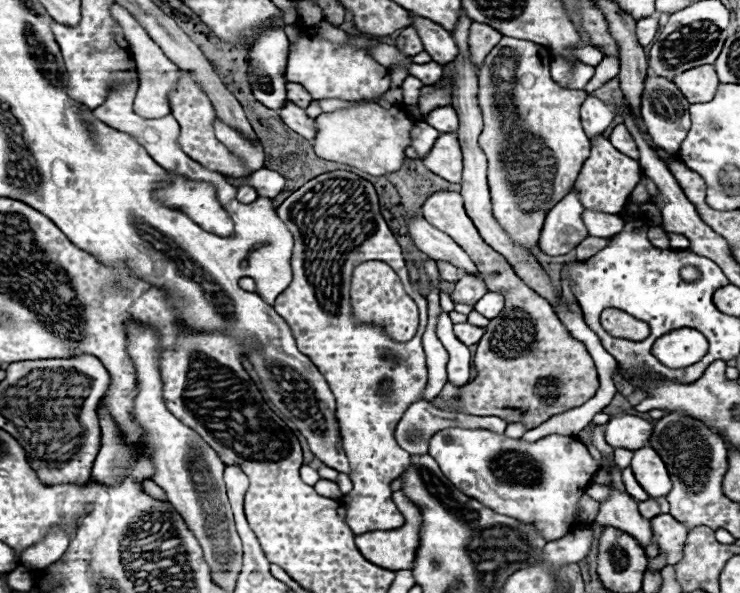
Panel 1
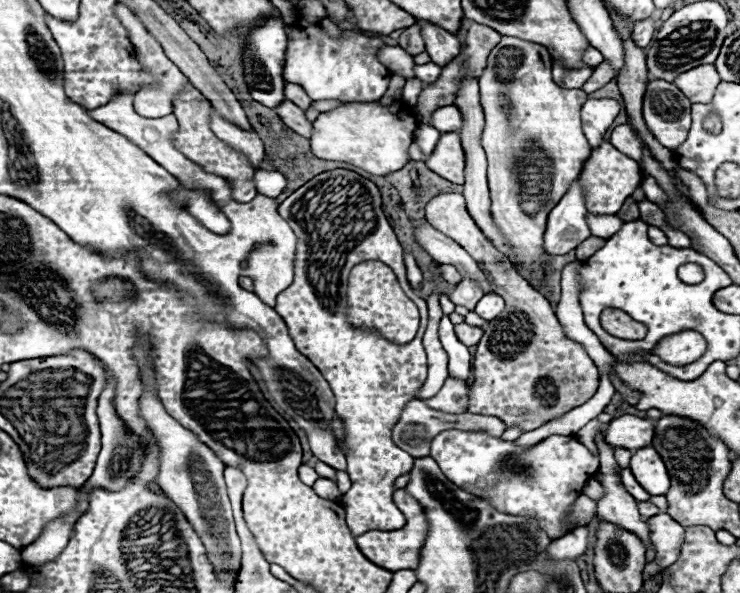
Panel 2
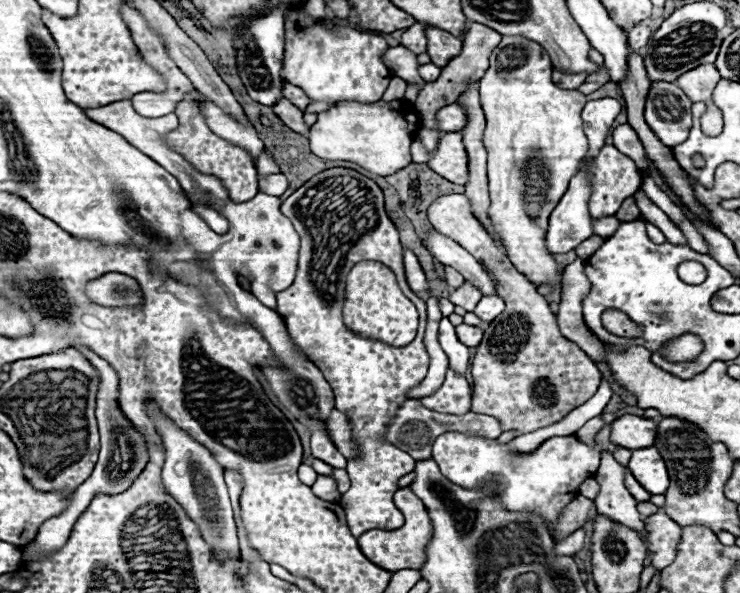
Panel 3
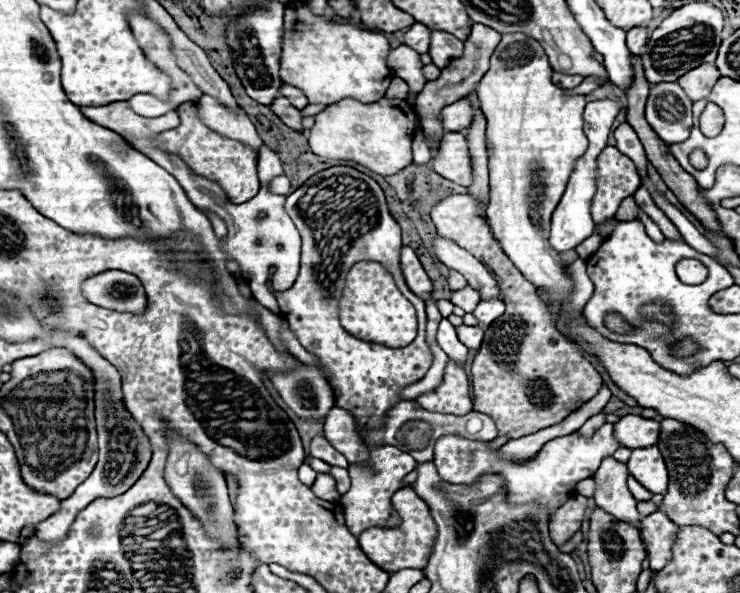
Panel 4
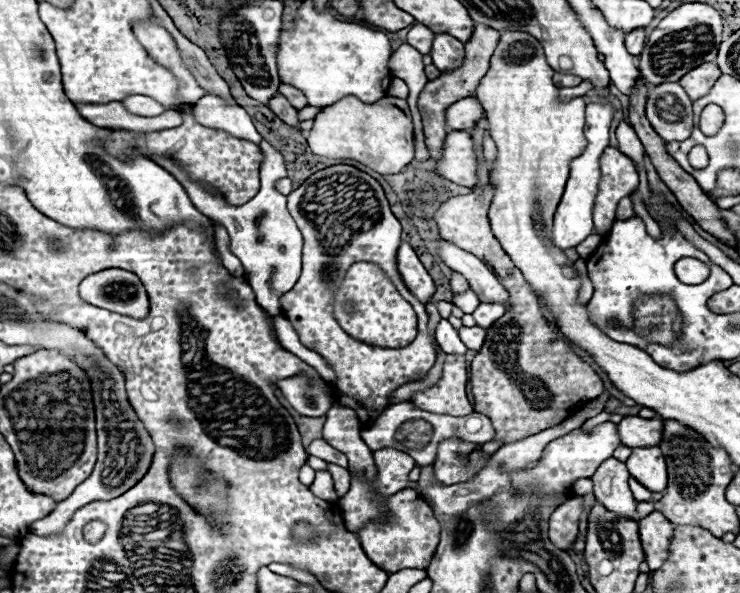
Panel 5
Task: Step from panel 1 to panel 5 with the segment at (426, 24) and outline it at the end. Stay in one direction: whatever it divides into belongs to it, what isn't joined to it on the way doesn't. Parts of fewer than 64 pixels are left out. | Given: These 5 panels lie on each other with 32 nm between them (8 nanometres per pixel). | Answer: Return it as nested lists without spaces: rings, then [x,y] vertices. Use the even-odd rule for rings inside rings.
[[[434,34],[430,56],[438,70],[442,70],[442,72],[454,70],[462,62],[464,44],[450,34]]]

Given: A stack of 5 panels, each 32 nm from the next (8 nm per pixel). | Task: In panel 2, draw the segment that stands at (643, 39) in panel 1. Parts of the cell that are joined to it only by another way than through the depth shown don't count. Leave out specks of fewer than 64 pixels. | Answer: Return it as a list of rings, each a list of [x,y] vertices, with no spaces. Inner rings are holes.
[[[646,18],[642,22],[636,22],[634,24],[634,42],[640,48],[648,46],[650,40],[652,40],[652,36],[654,36],[654,32],[656,32],[656,28],[654,28],[654,20],[652,18]]]

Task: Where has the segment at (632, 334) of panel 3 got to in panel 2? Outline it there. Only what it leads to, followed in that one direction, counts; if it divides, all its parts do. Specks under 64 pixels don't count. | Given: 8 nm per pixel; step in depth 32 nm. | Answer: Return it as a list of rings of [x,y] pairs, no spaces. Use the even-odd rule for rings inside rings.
[[[606,308],[602,312],[602,328],[606,332],[610,332],[612,336],[618,336],[618,338],[630,338],[630,340],[640,340],[646,336],[646,328],[644,324],[632,320],[626,312],[620,312],[620,310],[614,310],[614,308]]]

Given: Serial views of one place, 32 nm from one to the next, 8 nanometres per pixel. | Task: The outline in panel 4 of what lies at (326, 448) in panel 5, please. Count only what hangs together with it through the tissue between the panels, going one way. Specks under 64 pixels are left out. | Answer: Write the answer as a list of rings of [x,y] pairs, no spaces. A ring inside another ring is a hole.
[[[314,436],[312,438],[312,444],[310,444],[310,454],[314,458],[320,458],[332,466],[340,466],[342,468],[348,468],[348,461],[340,452],[336,452],[332,448],[332,444],[328,444],[326,436]]]

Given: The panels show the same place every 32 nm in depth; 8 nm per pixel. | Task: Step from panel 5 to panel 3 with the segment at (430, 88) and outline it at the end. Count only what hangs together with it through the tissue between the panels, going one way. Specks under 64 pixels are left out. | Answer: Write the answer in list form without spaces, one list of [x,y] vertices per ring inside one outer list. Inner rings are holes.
[[[474,22],[474,24],[470,26],[470,30],[466,32],[466,38],[464,38],[464,46],[462,46],[460,56],[456,56],[454,60],[450,60],[448,66],[442,68],[440,78],[434,80],[434,82],[428,82],[428,84],[422,88],[422,92],[418,94],[418,100],[416,100],[416,104],[414,104],[414,110],[418,112],[422,126],[436,130],[436,120],[434,120],[436,112],[438,112],[440,108],[448,106],[448,104],[454,104],[454,102],[458,100],[460,92],[464,92],[464,88],[468,86],[468,82],[474,82],[474,80],[480,80],[480,78],[482,78],[482,74],[484,74],[486,68],[488,68],[488,56],[490,56],[492,50],[496,48],[498,40],[500,40],[500,34],[498,34],[496,30],[492,30],[492,28],[484,26],[484,24],[478,24],[478,22]]]

